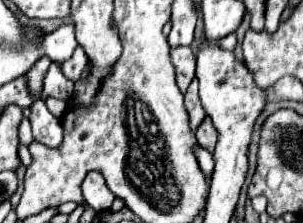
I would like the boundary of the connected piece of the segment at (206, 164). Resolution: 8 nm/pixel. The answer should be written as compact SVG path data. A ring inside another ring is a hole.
M198 144L194 146L194 154L196 154L196 160L198 160L198 164L200 164L200 170L202 170L204 174L210 174L212 168L214 168L212 154L210 154L210 152L204 152Z

